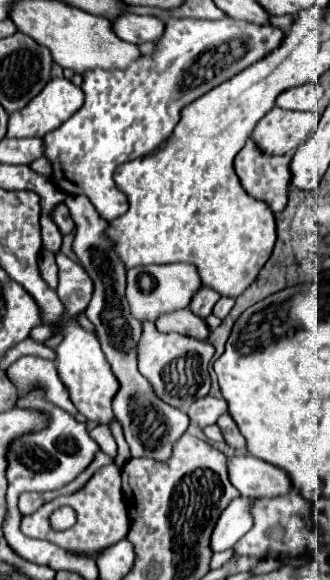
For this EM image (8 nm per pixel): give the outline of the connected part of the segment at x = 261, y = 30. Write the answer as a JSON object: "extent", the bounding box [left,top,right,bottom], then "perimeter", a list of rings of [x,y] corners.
{"extent":[42,17,284,221],"perimeter":[[[162,17],[162,21],[164,33],[156,41],[156,47],[150,55],[142,55],[140,59],[132,61],[132,65],[124,71],[96,69],[84,73],[84,105],[64,125],[42,137],[44,157],[52,163],[52,183],[66,195],[86,195],[96,207],[98,215],[106,221],[112,221],[128,211],[128,199],[122,191],[116,189],[116,183],[112,179],[116,167],[126,161],[150,155],[162,141],[172,135],[176,123],[180,121],[180,111],[184,109],[184,105],[196,101],[210,89],[218,87],[242,69],[260,61],[262,57],[272,53],[284,39],[284,31],[272,25],[254,25],[232,17],[222,17],[216,21]]]}

